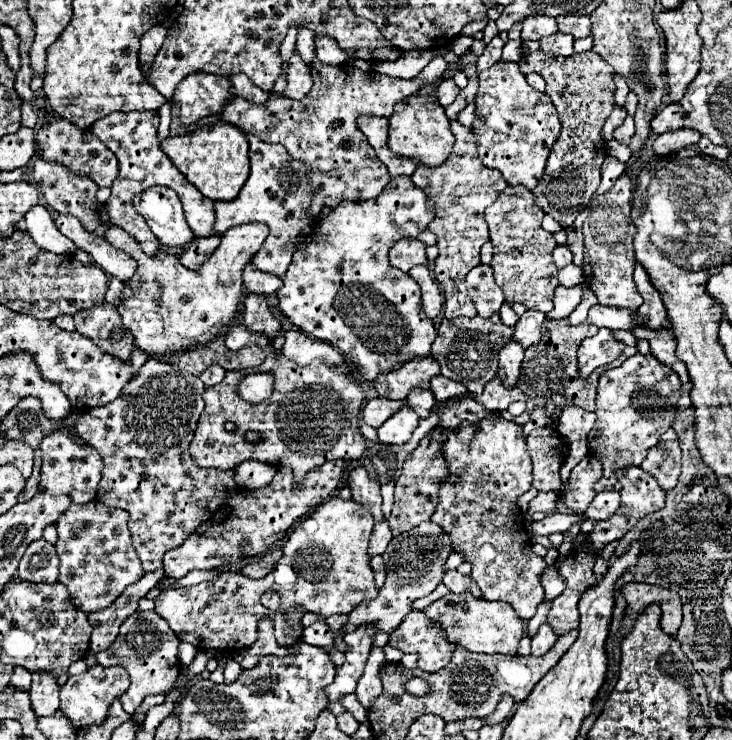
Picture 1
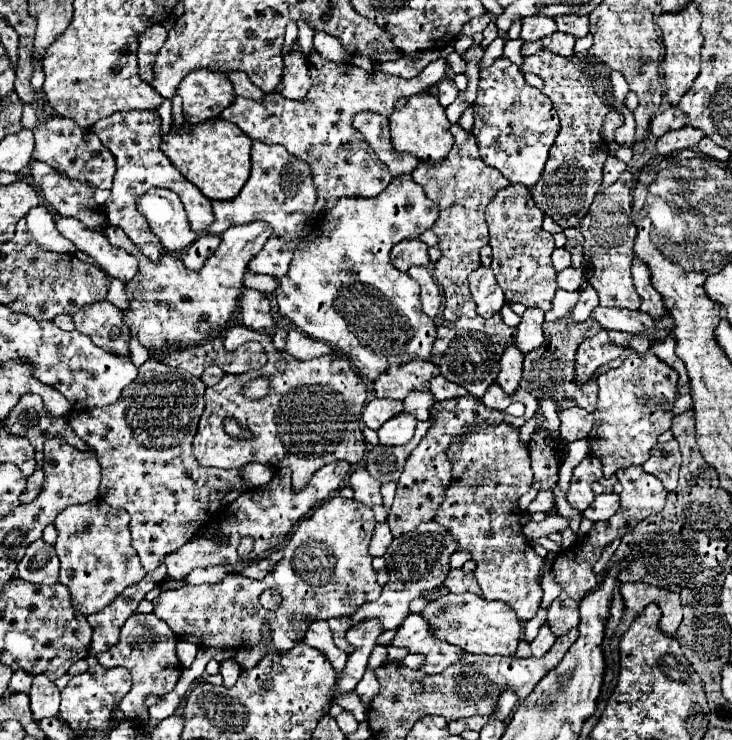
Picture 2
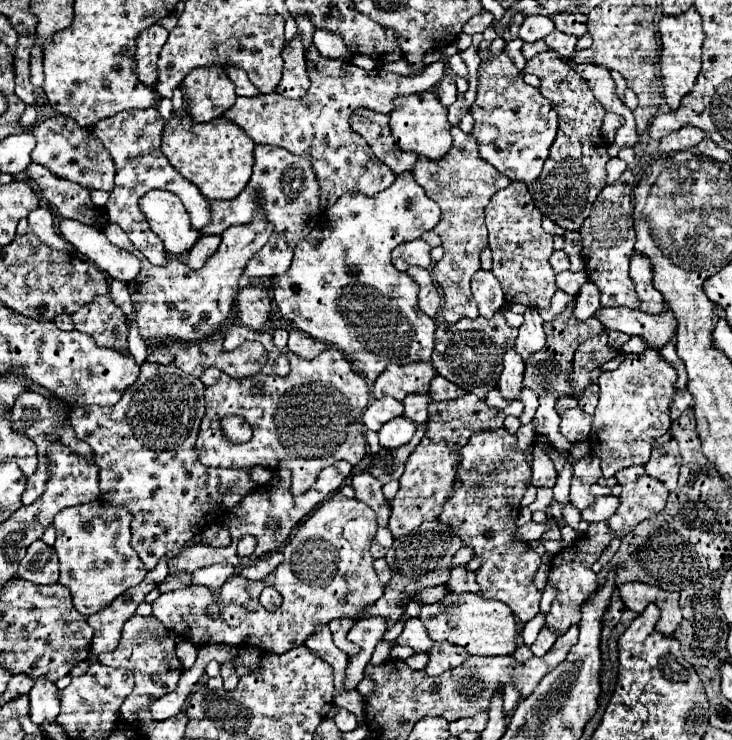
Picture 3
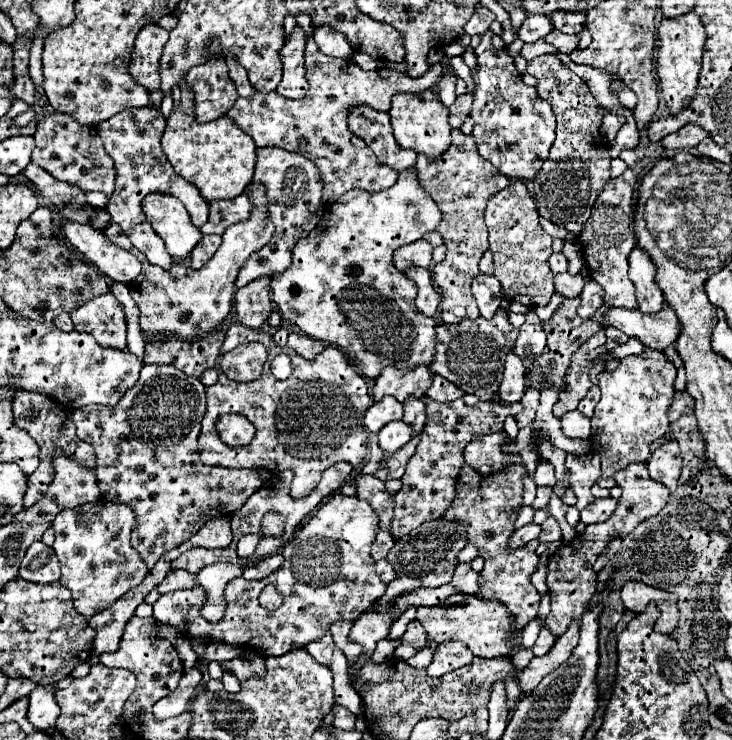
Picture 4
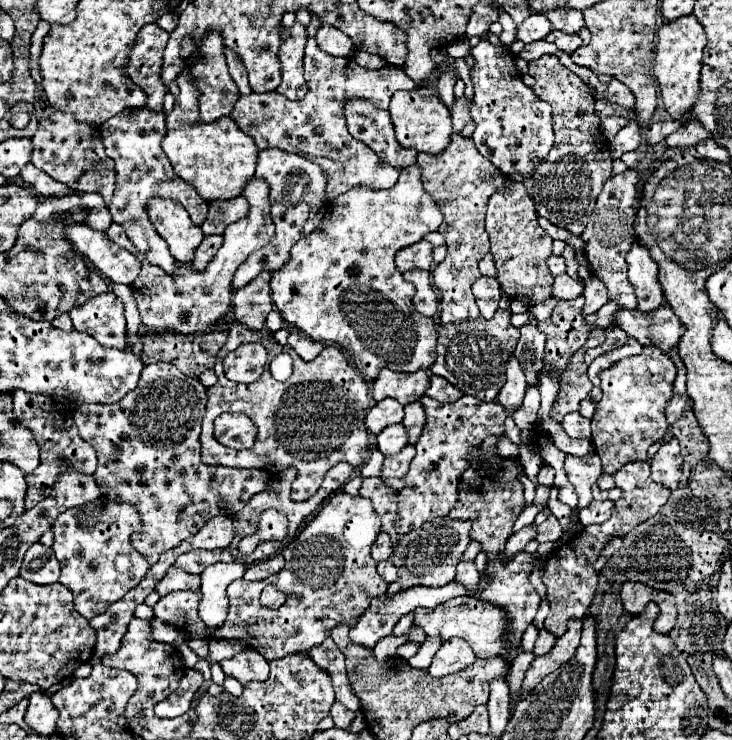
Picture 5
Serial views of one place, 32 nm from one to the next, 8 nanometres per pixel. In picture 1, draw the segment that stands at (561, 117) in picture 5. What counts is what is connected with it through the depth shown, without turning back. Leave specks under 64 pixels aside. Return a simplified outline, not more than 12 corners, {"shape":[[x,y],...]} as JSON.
{"shape":[[536,52],[562,132],[532,194],[562,228],[588,208],[616,106],[594,52]]}

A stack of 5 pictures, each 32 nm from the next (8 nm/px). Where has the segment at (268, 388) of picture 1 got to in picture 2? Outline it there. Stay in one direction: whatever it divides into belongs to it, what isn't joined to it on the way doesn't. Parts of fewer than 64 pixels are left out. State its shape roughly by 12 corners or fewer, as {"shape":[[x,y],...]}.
{"shape":[[256,378],[244,392],[250,398],[268,394],[268,380]]}

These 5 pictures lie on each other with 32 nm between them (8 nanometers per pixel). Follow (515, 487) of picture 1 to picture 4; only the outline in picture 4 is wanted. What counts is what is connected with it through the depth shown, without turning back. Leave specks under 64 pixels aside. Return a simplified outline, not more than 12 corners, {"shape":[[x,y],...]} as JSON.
{"shape":[[506,432],[464,452],[444,518],[468,522],[484,558],[478,596],[504,604],[516,632],[536,618],[538,554],[508,550],[522,508]]}

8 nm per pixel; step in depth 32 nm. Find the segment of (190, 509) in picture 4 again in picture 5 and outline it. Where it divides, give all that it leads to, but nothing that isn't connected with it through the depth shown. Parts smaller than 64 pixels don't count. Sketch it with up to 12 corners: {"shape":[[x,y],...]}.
{"shape":[[144,366],[118,404],[74,410],[102,496],[162,552],[268,488],[202,462],[206,388]]}

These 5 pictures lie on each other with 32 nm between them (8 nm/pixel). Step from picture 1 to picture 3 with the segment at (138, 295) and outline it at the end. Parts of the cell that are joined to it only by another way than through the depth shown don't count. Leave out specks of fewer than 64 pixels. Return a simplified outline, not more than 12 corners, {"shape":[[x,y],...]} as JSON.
{"shape":[[272,222],[230,226],[200,270],[152,266],[118,224],[108,240],[142,260],[128,290],[146,344],[216,334]]}

